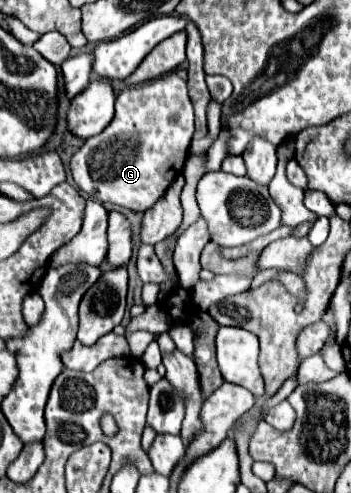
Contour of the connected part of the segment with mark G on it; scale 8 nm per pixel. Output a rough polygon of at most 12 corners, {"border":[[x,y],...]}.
{"border":[[175,73],[117,95],[71,159],[101,203],[147,211],[193,137]]}

